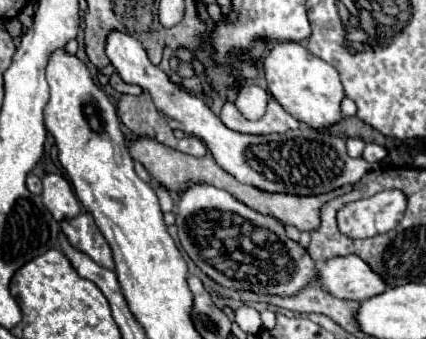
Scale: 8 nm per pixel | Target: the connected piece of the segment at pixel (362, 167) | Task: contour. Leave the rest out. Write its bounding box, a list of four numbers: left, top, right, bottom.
[106,30,372,196]

